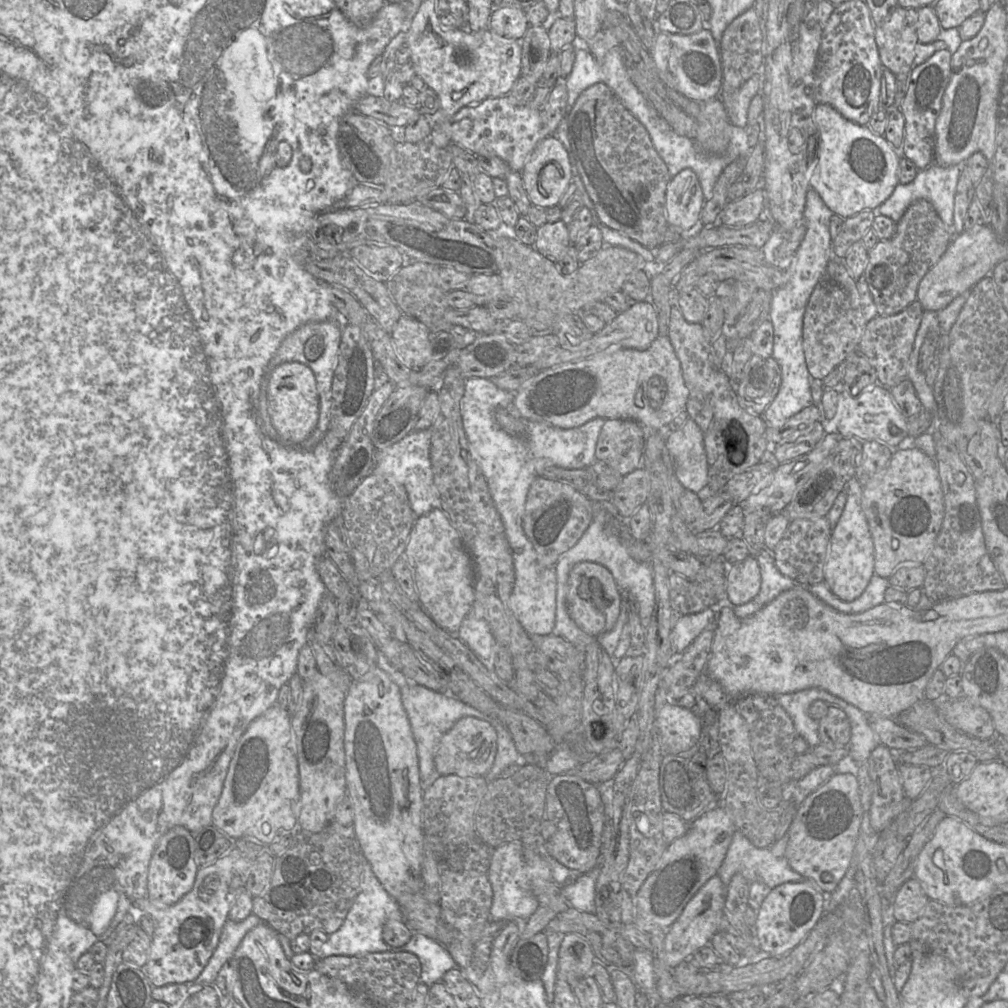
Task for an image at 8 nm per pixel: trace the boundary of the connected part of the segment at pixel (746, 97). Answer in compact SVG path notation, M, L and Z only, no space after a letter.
M764 69L758 70L737 91L731 95L719 94L727 111L730 123L741 128L747 127L748 108L752 98L760 93L760 79L763 78Z

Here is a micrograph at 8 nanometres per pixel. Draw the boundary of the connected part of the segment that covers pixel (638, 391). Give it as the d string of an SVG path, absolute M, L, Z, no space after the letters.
M659 335L645 350L637 350L631 348L618 348L614 350L605 350L602 353L590 356L588 358L562 363L539 371L536 375L525 381L520 388L514 393L513 403L521 417L535 422L546 423L551 426L570 429L582 426L588 421L601 417L604 419L631 419L640 423L647 431L663 431L667 425L683 410L686 410L686 403L688 400L689 392L685 385L681 363L674 351L668 336Z

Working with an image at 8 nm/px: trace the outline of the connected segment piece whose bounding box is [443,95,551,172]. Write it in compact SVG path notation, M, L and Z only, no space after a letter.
M509 95L487 98L480 103L461 108L449 120L443 122L443 132L455 143L474 155L496 155L505 161L509 168L521 172L528 157L537 144L547 137L548 130L544 126L540 110L530 108L527 105L516 105Z

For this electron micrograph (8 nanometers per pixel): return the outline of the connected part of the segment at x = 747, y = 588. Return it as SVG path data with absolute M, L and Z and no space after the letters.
M754 555L733 564L727 564L726 598L731 606L752 600L761 588L761 571Z

